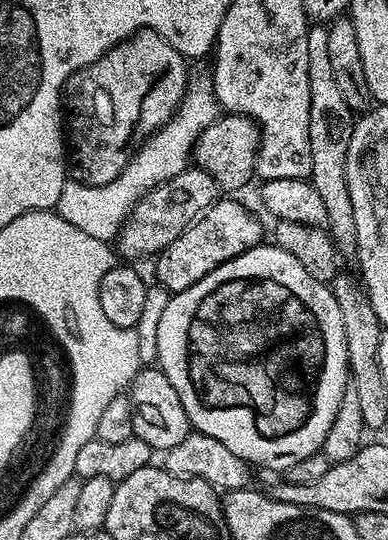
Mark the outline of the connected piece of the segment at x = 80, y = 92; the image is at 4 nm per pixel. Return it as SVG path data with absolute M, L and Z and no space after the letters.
M137 30L125 42L111 46L94 64L71 74L62 91L71 177L101 186L119 176L142 143L172 119L188 87L188 66L158 32Z

